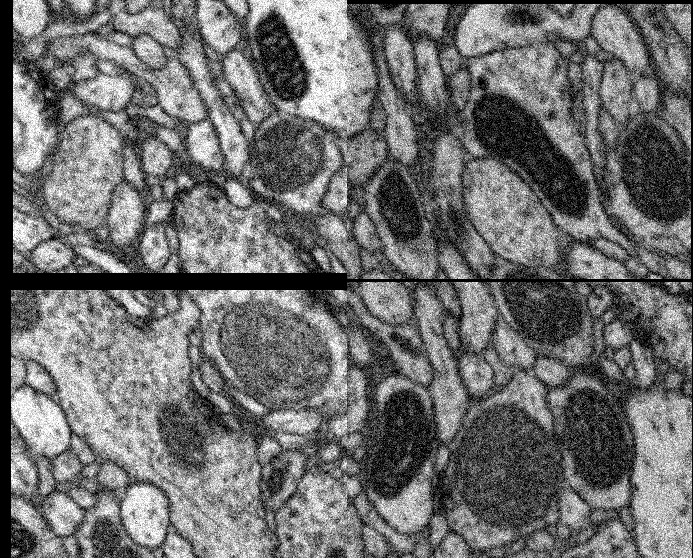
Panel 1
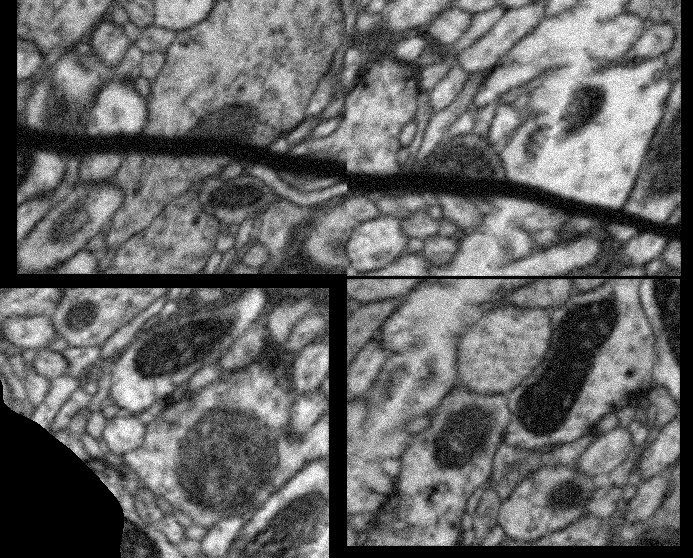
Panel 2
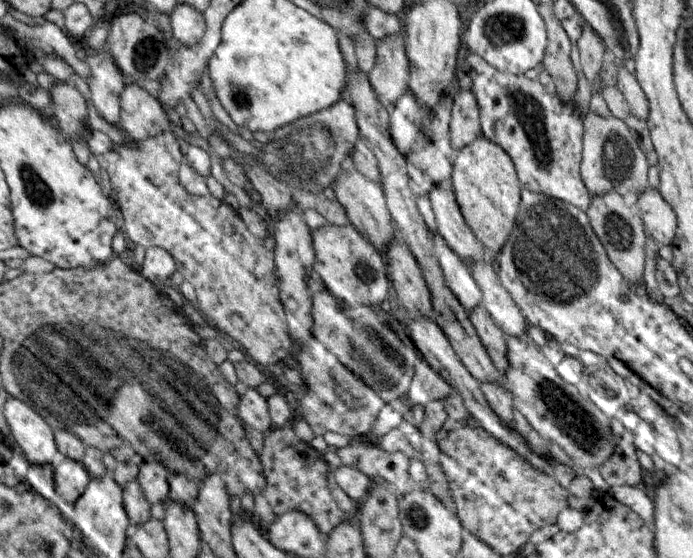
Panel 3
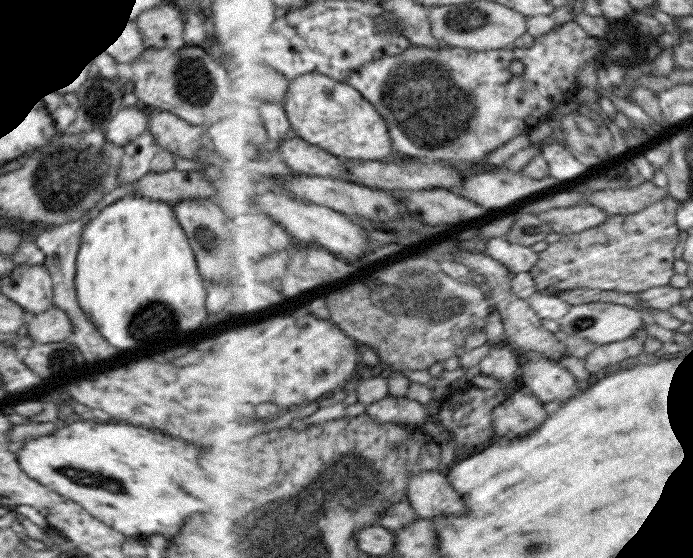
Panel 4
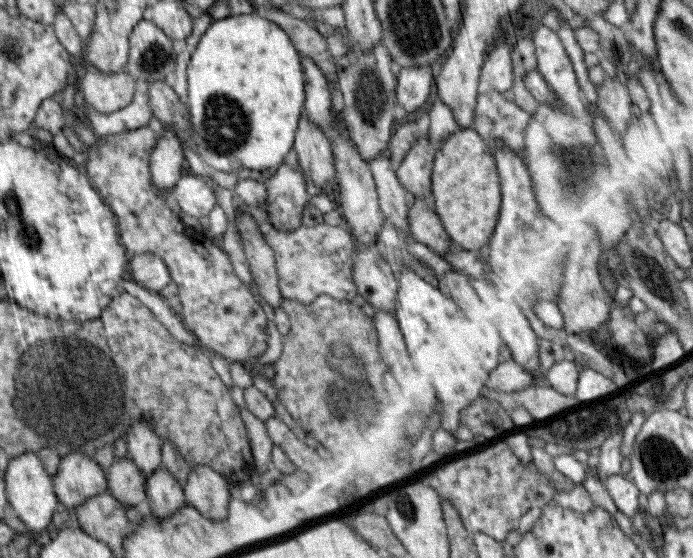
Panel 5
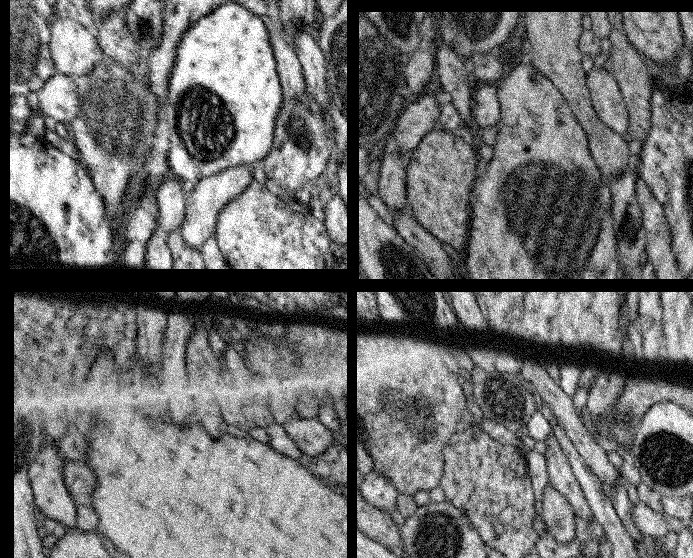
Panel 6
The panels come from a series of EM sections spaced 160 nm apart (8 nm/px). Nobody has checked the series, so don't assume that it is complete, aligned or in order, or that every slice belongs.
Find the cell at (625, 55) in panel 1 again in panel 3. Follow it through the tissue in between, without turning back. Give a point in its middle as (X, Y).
(627, 84)

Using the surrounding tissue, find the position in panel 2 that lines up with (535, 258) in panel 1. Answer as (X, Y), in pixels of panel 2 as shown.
(462, 382)

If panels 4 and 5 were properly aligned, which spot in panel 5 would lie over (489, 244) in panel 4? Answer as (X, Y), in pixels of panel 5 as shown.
(451, 389)

